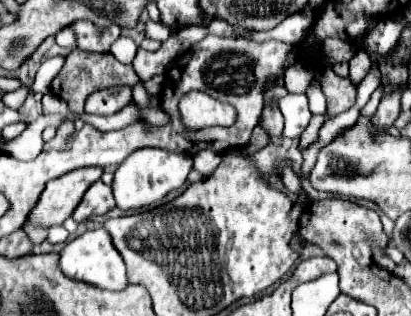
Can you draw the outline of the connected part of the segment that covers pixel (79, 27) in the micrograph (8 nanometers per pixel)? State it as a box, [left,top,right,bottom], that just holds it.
[70,20,120,53]

